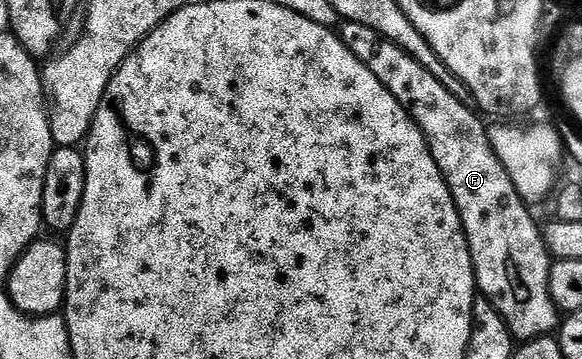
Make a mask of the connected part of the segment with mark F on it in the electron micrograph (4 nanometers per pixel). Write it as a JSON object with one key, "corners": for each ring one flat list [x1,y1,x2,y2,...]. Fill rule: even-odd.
{"corners":[[345,21,340,26,339,36,345,42,345,46,371,70,375,79,379,79,379,83,383,83,383,87,387,87,387,91,391,91,391,95,395,95,395,99,399,99,399,103,408,109,409,116,425,136,431,155,457,204,465,228,465,238,471,251,480,296,487,298,495,307,495,311,499,311,499,315,518,342,524,343,533,341,536,337,550,336,559,325,559,310,549,294,551,254,545,245,542,230,529,214,530,206,519,195,519,191,515,191,511,175,507,175,503,163,499,163,491,147,486,122,481,122,482,118,472,108,464,106,455,95,451,95,450,91,427,71,427,67,421,66,407,51,381,37,371,27,364,26,363,23]]}

